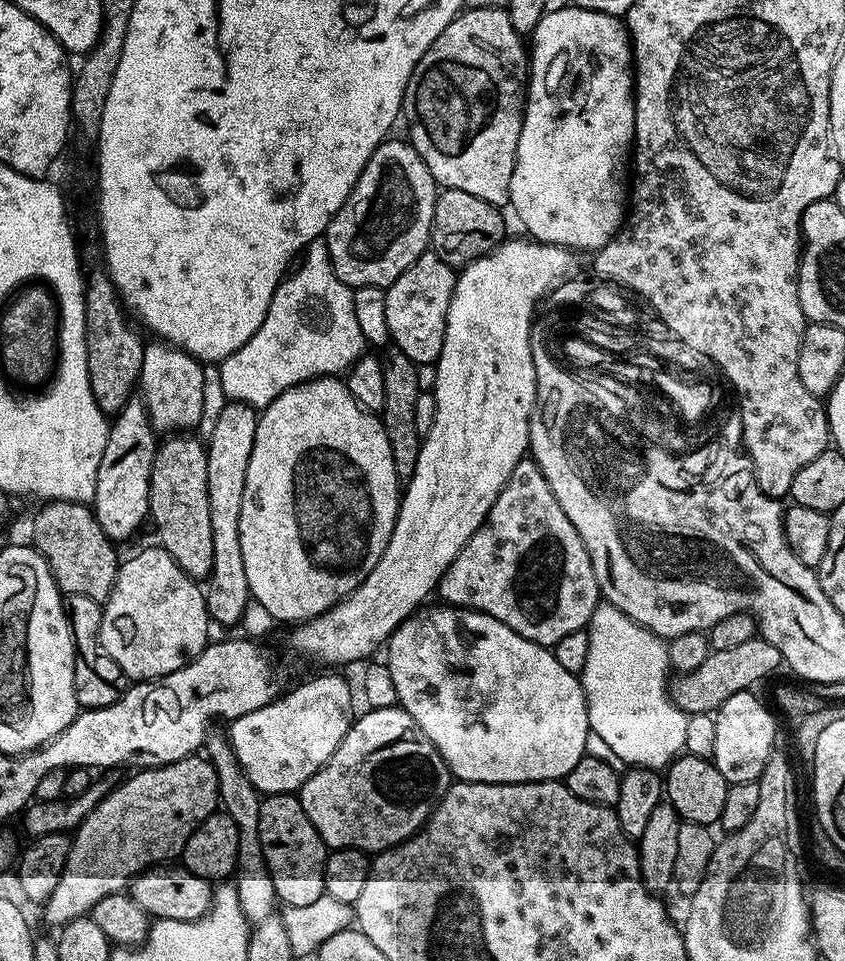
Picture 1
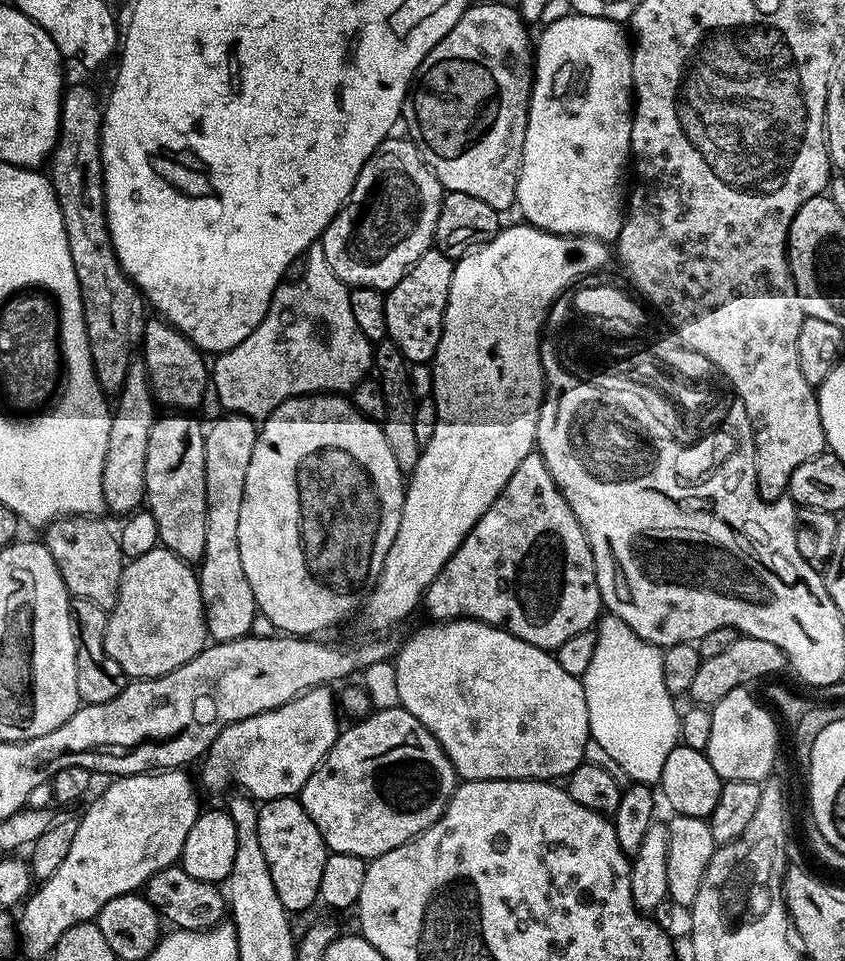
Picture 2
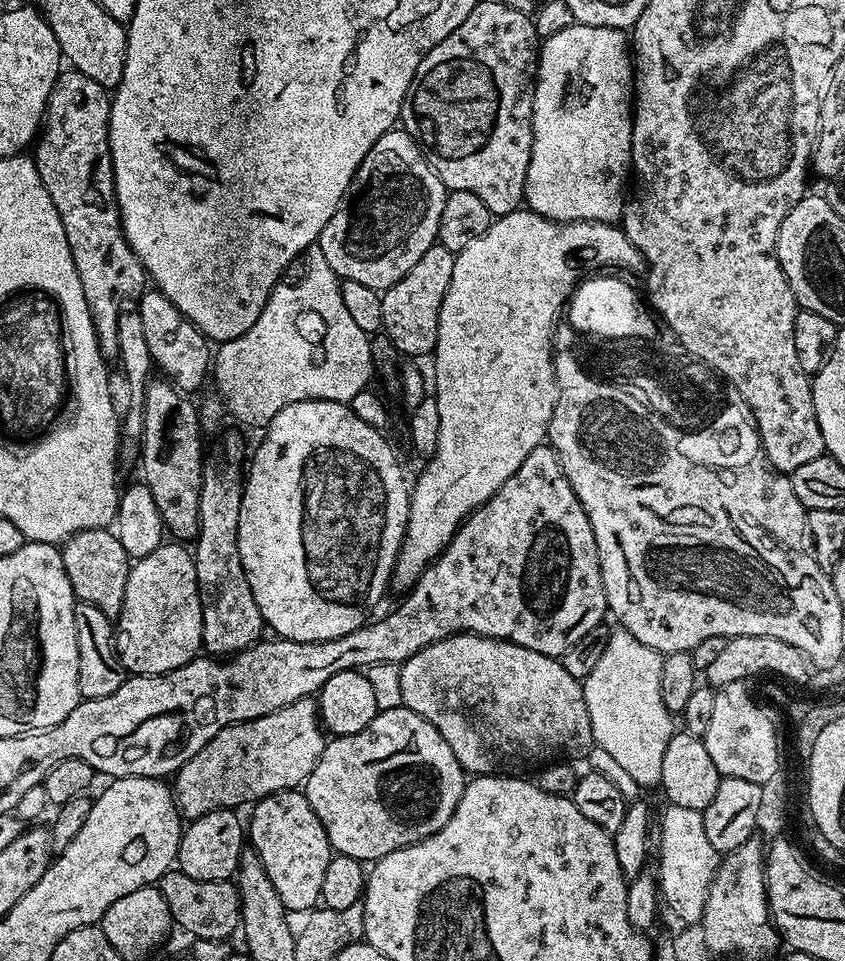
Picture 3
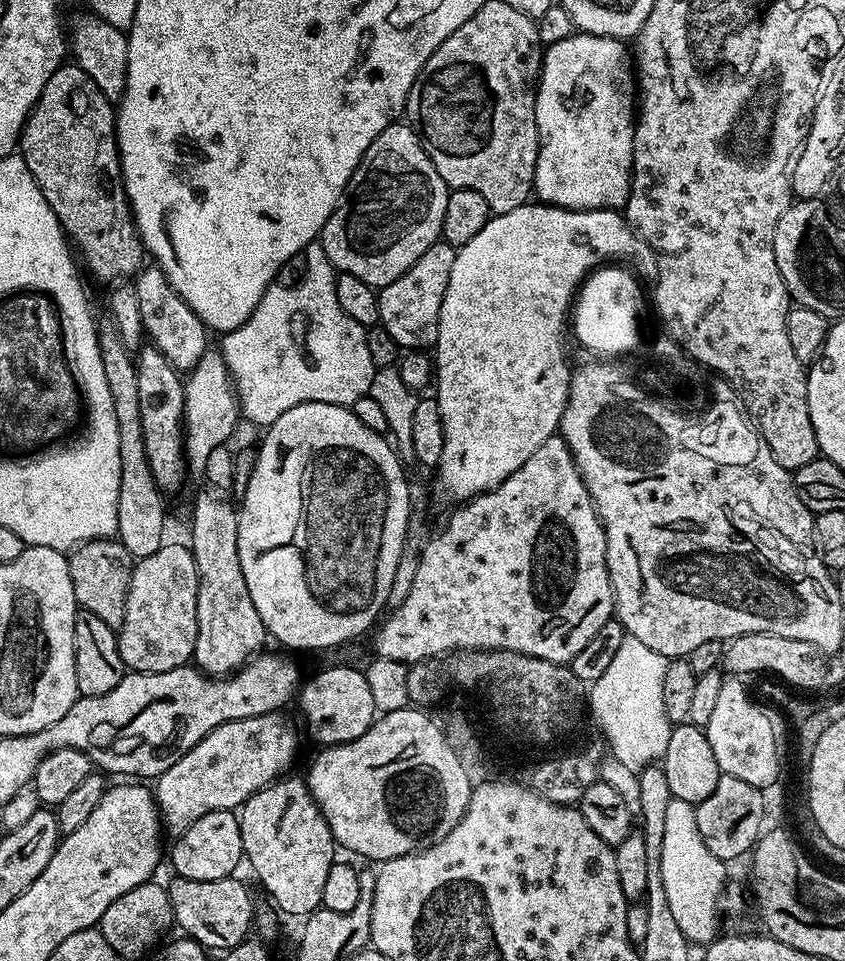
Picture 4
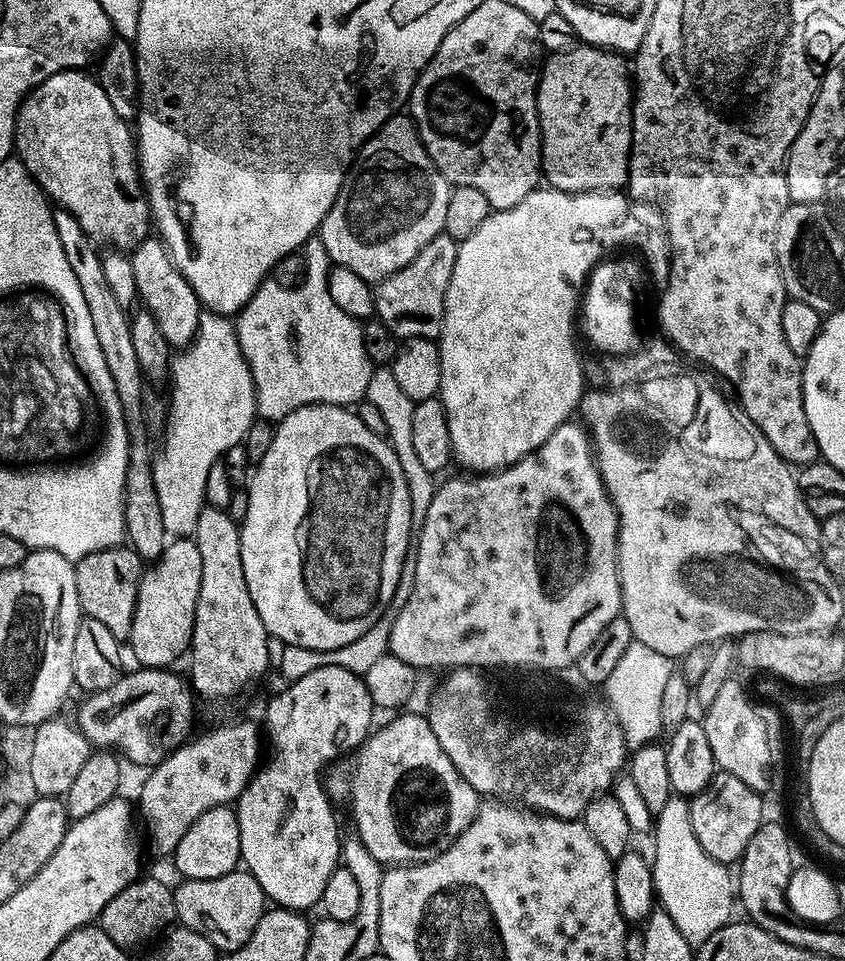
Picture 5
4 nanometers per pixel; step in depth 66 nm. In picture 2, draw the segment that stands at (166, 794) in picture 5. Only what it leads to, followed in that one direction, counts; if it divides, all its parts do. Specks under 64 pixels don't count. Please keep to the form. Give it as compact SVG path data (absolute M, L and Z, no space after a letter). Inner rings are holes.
M328 686L310 688L274 710L266 710L262 714L242 718L223 728L202 757L202 763L199 765L201 766L199 783L203 787L205 784L212 792L225 791L224 793L229 791L227 788L232 783L236 783L240 787L237 789L243 790L257 802L277 800L287 796L299 797L302 786L306 786L310 774L314 774L314 770L326 758L326 754L332 749L342 731L342 723L340 724L339 718L336 717L338 700L332 690Z

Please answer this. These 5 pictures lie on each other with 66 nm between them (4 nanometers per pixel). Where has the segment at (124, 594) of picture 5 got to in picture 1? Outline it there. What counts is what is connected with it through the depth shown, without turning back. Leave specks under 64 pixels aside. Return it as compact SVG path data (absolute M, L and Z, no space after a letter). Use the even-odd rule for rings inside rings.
M53 500L45 503L41 508L44 509L32 520L33 541L31 540L31 543L50 566L54 582L60 588L61 593L65 597L83 594L86 598L94 598L101 602L107 600L116 581L117 545L105 534L102 526L98 526L95 511L88 504L71 504L68 500Z

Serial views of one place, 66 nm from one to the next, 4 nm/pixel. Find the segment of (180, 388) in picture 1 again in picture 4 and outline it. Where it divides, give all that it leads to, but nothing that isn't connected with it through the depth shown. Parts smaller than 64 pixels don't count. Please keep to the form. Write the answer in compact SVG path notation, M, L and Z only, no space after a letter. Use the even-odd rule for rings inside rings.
M148 266L141 269L135 277L136 293L138 294L138 310L141 311L145 335L156 348L166 354L166 362L174 366L181 374L191 373L198 362L208 351L207 328L198 318L185 300L169 284L160 268Z

